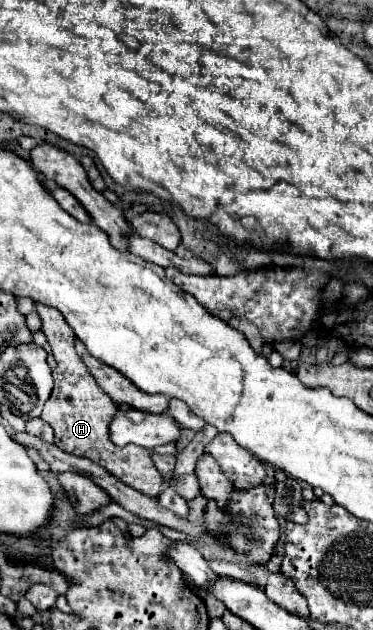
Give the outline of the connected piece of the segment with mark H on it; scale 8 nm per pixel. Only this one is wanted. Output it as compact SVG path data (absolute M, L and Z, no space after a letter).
M35 303L35 311L41 317L43 323L41 331L45 333L51 345L51 353L57 361L57 367L53 369L55 389L41 413L41 419L49 423L55 431L55 445L65 453L71 453L75 457L85 457L97 463L125 485L141 491L147 497L157 499L161 495L163 475L155 469L151 461L151 451L137 445L117 447L109 439L109 419L113 419L113 413L117 413L117 405L99 389L93 375L87 371L85 363L81 361L81 357L75 353L73 329L65 323L63 315L53 307Z

